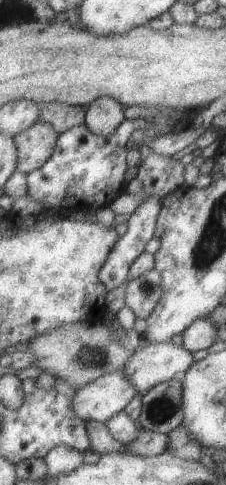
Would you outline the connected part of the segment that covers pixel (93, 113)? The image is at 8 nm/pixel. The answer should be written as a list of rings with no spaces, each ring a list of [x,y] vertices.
[[[102,96],[87,107],[85,124],[94,135],[112,135],[126,119],[125,107],[113,97]]]

